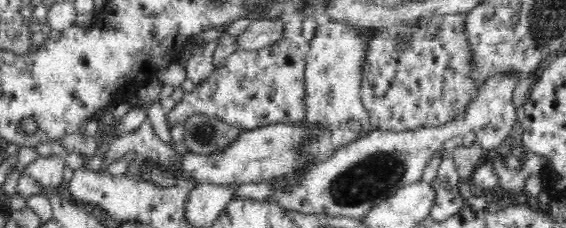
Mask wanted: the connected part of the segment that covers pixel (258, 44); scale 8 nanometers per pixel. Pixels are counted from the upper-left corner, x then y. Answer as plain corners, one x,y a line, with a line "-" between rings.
259,20
250,23
244,33
235,37
237,50
256,51
264,46
274,44
283,37
284,25
281,20

